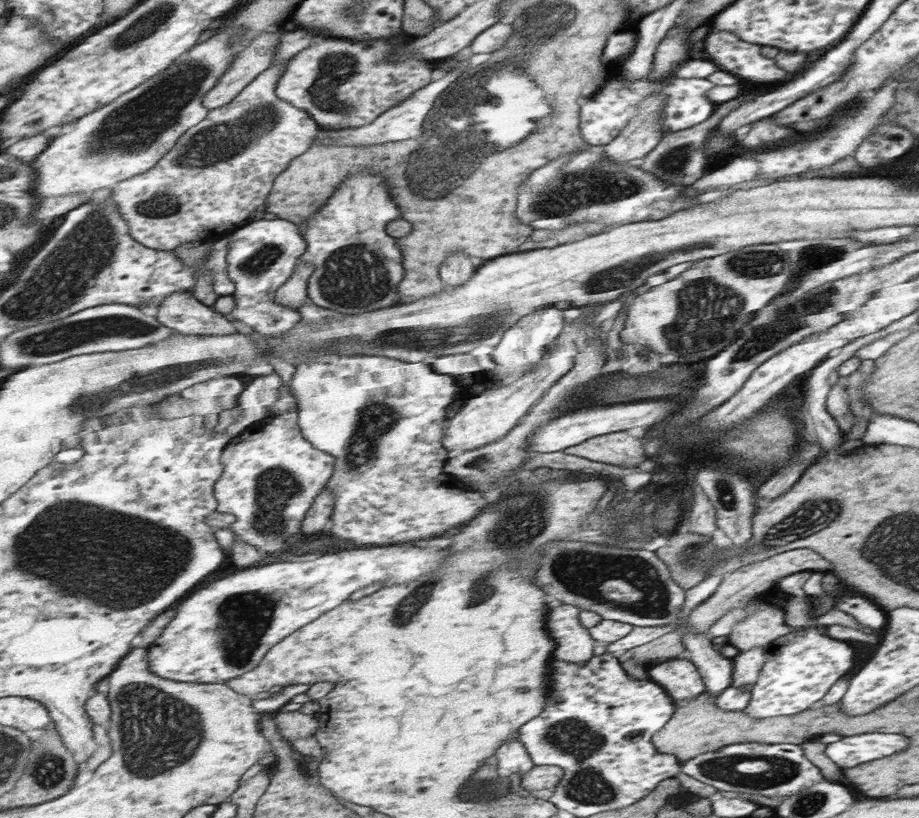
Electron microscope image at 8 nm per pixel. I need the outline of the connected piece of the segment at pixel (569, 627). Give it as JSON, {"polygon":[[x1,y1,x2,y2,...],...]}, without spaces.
{"polygon":[[568,605,549,616,547,628,558,644,554,652,558,660,575,664,587,662,592,657,593,646,598,644,593,642,588,629,579,624,579,611,577,607]]}

